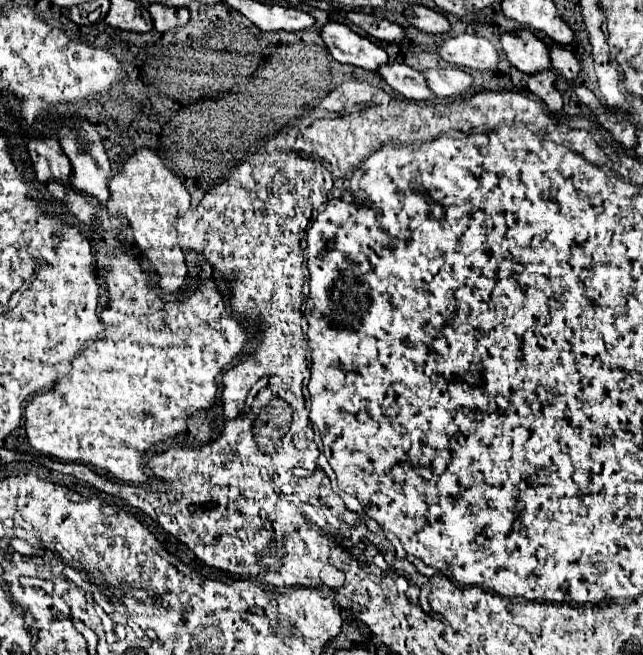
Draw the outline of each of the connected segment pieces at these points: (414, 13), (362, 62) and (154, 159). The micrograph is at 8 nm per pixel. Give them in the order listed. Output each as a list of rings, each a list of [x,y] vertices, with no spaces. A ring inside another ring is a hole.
[[[411,6],[405,10],[405,16],[413,26],[427,34],[445,34],[451,30],[451,24],[443,14],[429,10],[425,6]]]
[[[331,22],[321,32],[331,56],[341,64],[353,64],[371,72],[377,72],[379,66],[389,64],[387,52],[367,38],[355,34],[345,24]]]
[[[143,148],[123,164],[117,176],[111,178],[109,192],[111,198],[105,202],[107,212],[111,216],[125,216],[129,220],[135,234],[135,244],[151,264],[151,270],[155,270],[159,276],[161,292],[179,292],[187,276],[187,266],[183,250],[175,238],[175,220],[183,210],[189,210],[189,194],[181,180],[163,166],[153,150]]]

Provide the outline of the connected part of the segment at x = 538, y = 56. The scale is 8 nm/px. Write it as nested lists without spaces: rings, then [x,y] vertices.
[[[525,28],[503,34],[501,46],[509,62],[525,74],[539,74],[541,70],[553,68],[549,62],[549,46]]]

